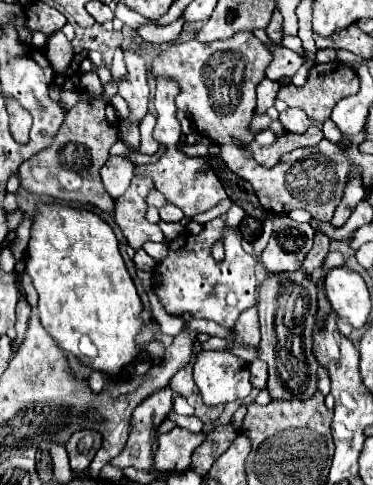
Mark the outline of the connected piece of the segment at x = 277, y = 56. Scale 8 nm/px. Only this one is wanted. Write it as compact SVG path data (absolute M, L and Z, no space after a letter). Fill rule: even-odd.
M276 48L276 50L274 50L274 60L272 60L272 64L268 66L266 76L268 76L270 80L292 78L302 64L304 64L304 60L302 60L296 52L292 52L292 50L288 50L288 48Z

